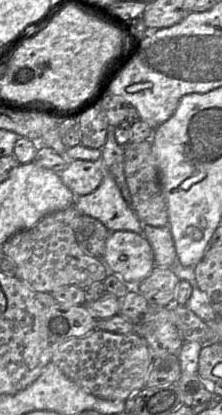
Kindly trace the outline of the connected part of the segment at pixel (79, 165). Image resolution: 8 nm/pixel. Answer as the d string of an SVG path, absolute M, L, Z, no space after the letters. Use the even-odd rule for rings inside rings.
M69 160L69 165L60 173L60 177L76 196L94 192L104 179L98 163L84 160Z

